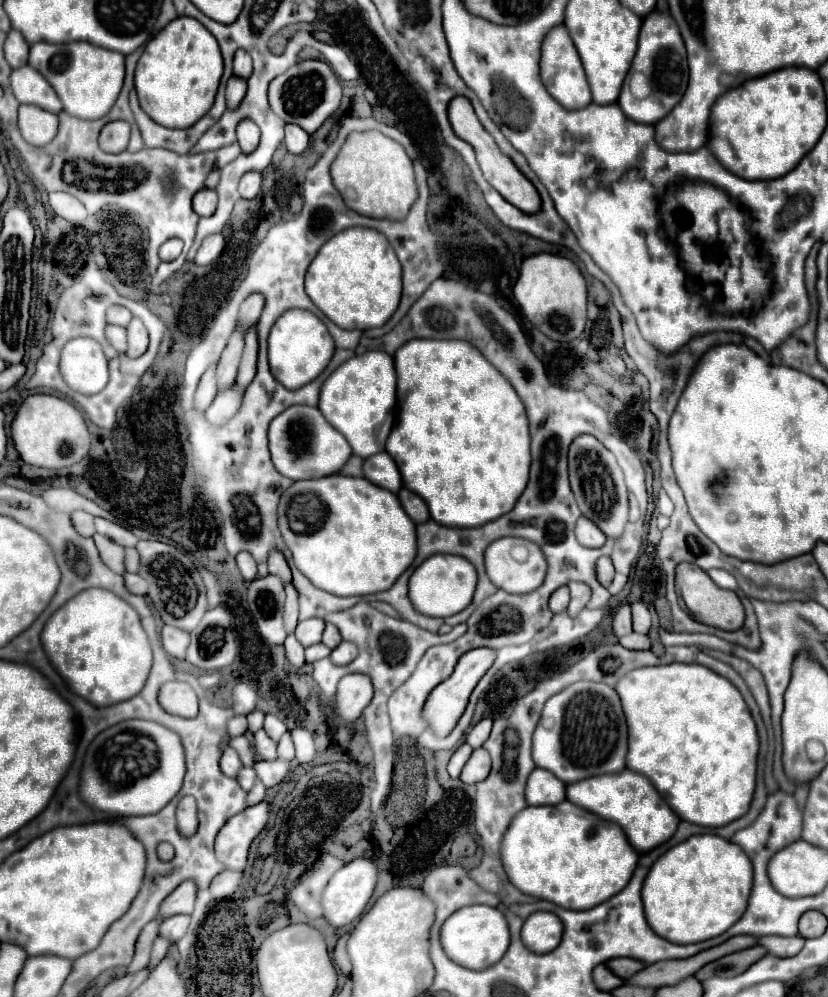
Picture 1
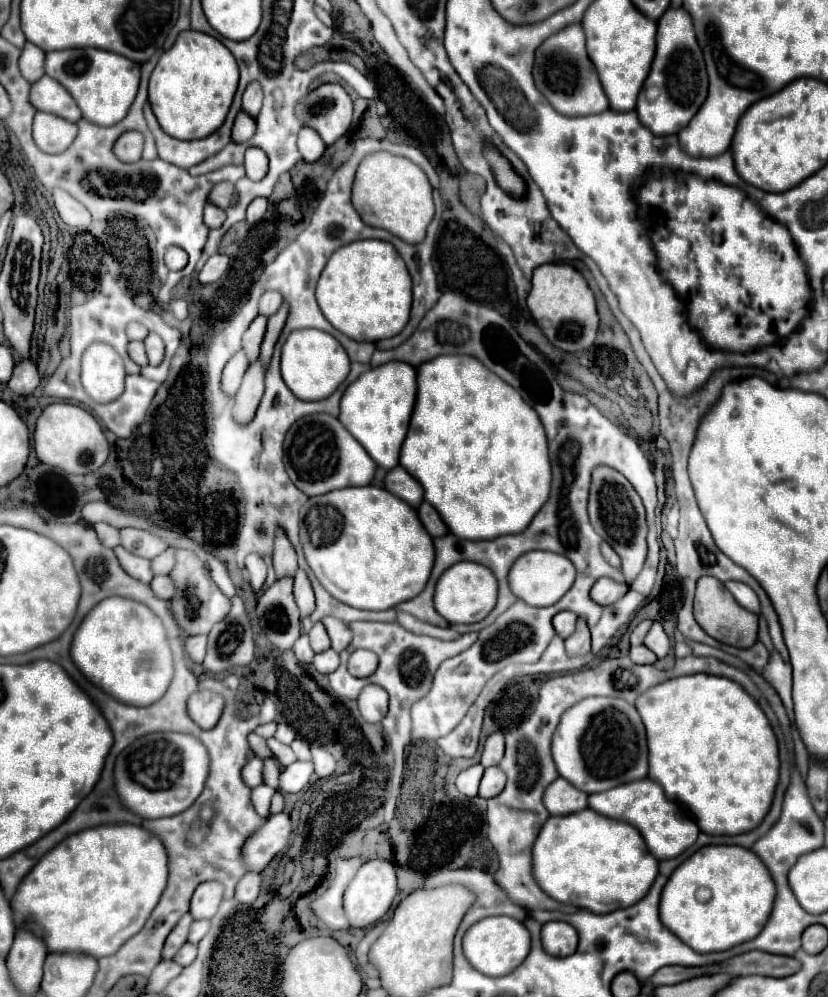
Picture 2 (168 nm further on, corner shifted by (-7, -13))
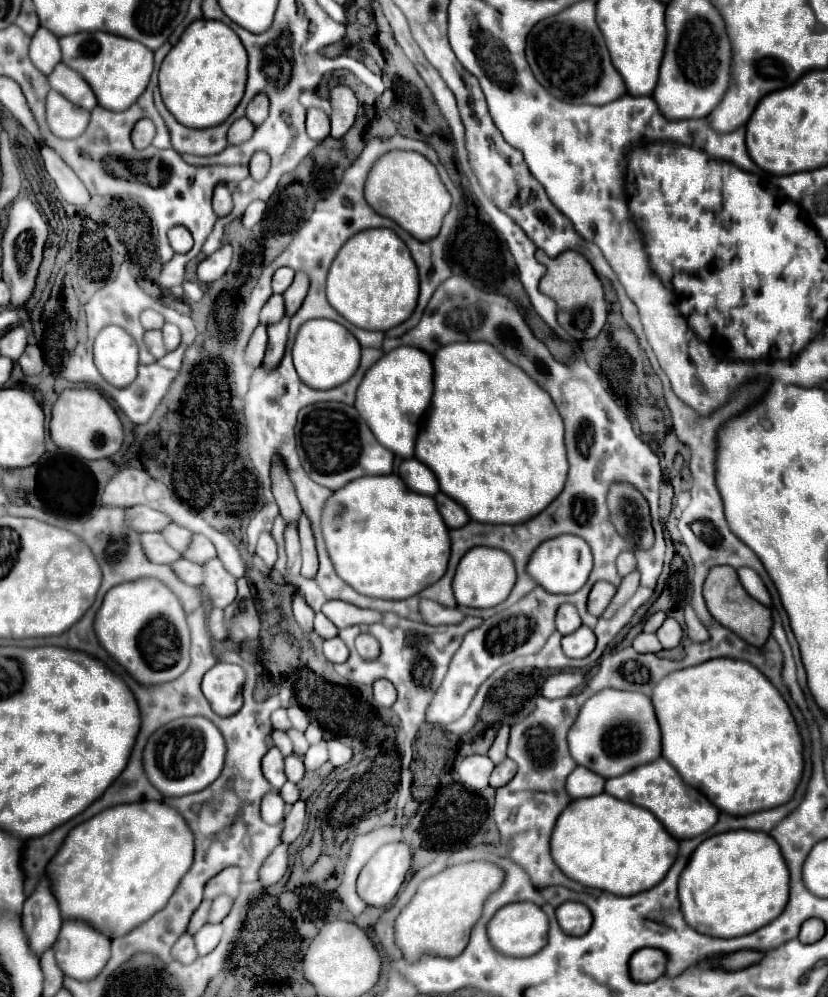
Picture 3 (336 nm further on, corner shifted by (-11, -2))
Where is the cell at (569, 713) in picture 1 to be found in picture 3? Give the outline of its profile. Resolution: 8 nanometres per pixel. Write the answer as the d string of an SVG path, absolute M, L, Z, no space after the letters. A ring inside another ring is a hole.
M615 688L597 692L581 706L571 732L567 734L567 742L571 758L579 766L601 774L605 780L661 756L661 732L649 696Z

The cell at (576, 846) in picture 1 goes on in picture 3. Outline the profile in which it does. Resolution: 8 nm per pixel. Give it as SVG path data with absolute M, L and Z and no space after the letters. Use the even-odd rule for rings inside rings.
M603 792L591 798L571 800L563 814L559 814L555 830L551 834L551 856L557 862L559 870L563 870L563 874L567 874L571 880L589 888L607 890L617 896L631 896L645 892L663 880L663 876L675 862L677 840L661 826L661 822L649 810L631 802L617 800Z

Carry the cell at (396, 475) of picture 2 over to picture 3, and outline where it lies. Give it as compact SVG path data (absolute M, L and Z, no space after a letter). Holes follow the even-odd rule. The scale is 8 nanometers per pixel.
M415 458L401 462L399 476L407 484L407 488L411 488L411 490L415 490L419 494L435 496L439 492L439 484L437 484L435 474L425 464L417 462Z

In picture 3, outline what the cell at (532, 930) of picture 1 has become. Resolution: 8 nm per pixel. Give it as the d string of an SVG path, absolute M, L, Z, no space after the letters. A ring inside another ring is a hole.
M565 902L557 908L557 922L565 934L583 936L593 922L593 916L587 906L579 902Z

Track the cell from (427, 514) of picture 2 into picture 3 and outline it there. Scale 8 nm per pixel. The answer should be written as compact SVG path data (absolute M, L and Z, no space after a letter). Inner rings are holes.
M439 492L439 494L435 494L433 498L435 498L435 502L437 502L439 514L443 516L443 522L445 522L449 528L461 528L463 524L469 522L467 512L465 512L455 500L451 500L449 496L445 496L443 492Z

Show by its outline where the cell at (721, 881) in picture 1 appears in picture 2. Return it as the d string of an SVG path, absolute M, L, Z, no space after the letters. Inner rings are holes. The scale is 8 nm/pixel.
M707 845L681 863L661 893L661 921L699 953L725 951L755 939L775 901L775 881L765 863L739 845Z

